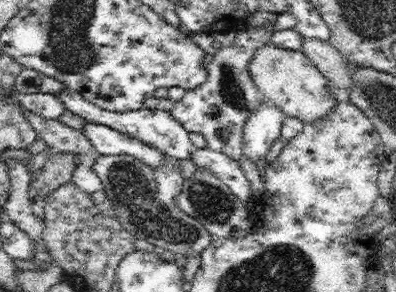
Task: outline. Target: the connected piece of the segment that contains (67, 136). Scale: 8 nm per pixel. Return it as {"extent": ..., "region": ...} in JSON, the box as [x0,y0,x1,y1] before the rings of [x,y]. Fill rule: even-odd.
{"extent":[20,105,98,159],"region":[[[20,105],[20,108],[22,109],[22,113],[25,114],[25,120],[29,120],[29,124],[33,126],[33,129],[35,130],[36,137],[43,138],[43,141],[49,146],[54,149],[54,151],[59,151],[61,153],[72,153],[73,155],[91,155],[92,158],[97,159],[98,153],[91,145],[91,142],[89,141],[89,138],[83,134],[81,130],[73,129],[72,127],[69,127],[68,125],[65,125],[63,122],[60,122],[58,119],[46,119],[43,116],[37,116],[35,114],[32,114],[31,112],[23,109],[23,107]]]}

